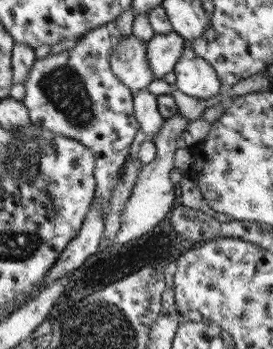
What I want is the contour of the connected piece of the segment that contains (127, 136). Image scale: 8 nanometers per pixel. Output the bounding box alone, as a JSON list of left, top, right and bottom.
[21,21,139,221]

